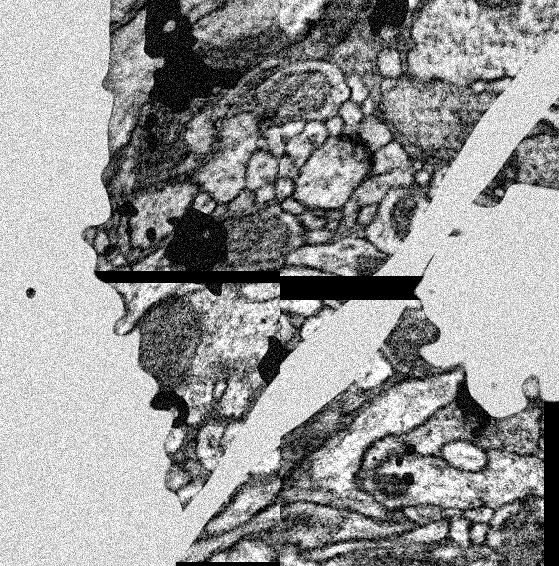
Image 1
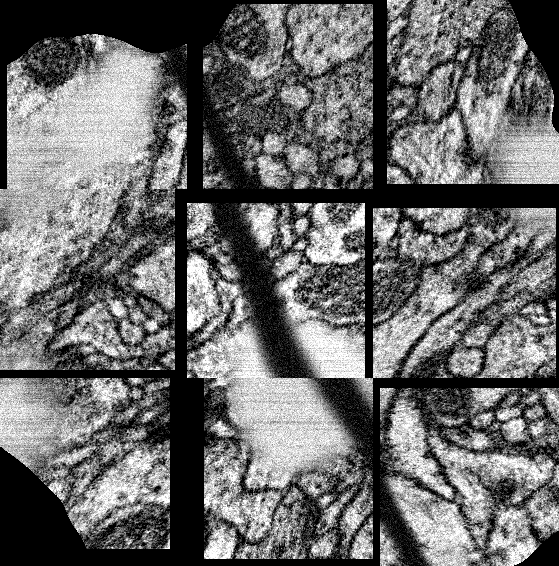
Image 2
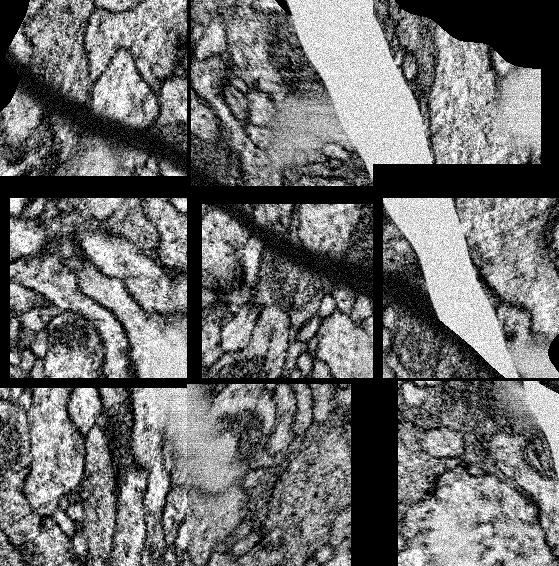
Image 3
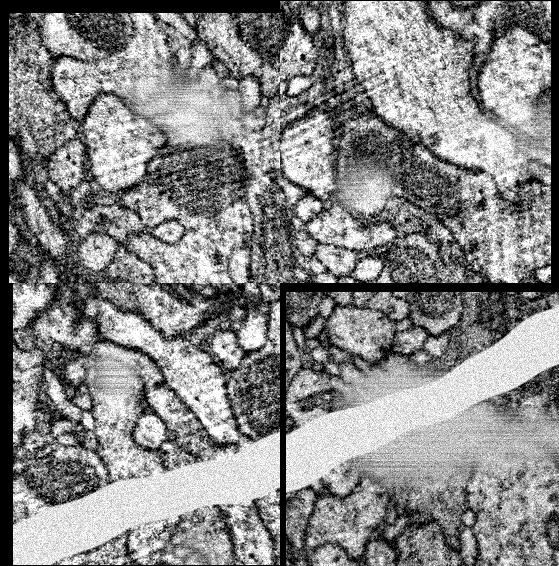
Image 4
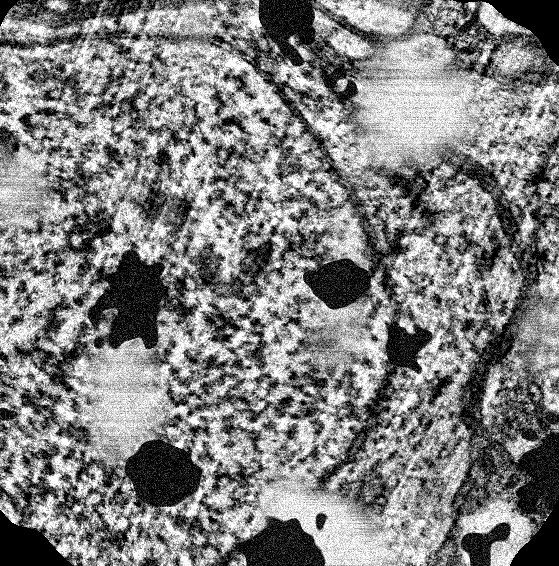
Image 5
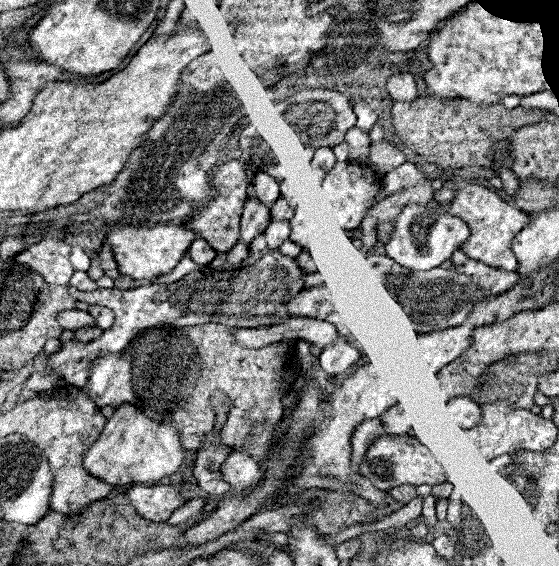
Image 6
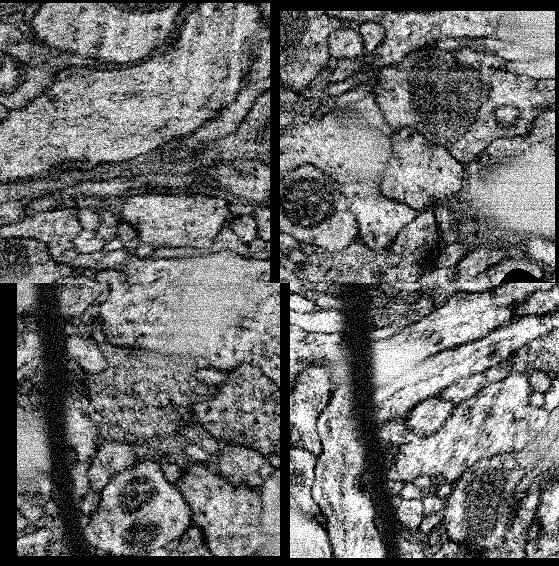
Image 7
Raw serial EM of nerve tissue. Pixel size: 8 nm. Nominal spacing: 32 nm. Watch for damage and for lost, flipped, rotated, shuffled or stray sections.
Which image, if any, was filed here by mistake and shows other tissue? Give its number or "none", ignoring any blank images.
5

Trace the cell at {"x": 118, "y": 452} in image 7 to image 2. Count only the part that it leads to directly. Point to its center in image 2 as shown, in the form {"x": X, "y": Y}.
{"x": 344, "y": 169}

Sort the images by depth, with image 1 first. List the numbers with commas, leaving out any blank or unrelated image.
1, 6, 4, 3, 2, 7

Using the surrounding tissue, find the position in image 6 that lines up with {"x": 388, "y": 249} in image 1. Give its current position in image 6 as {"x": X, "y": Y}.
{"x": 410, "y": 265}

